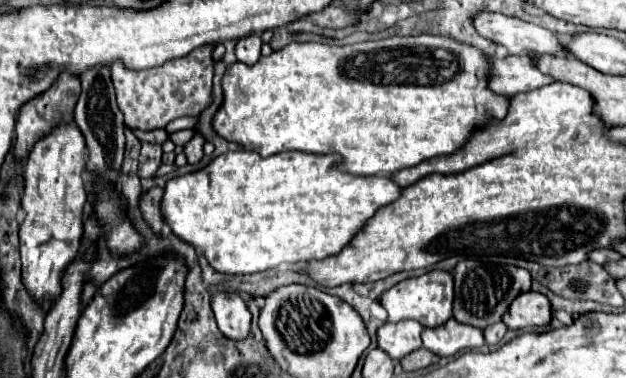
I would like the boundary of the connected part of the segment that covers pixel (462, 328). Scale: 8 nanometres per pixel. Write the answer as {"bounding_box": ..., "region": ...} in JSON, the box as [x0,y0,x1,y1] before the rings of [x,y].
{"bounding_box":[422,319,484,357],"region":[[[450,319],[440,327],[428,327],[422,331],[422,343],[438,357],[452,357],[462,349],[476,349],[484,345],[484,335],[478,327],[458,323]]]}

